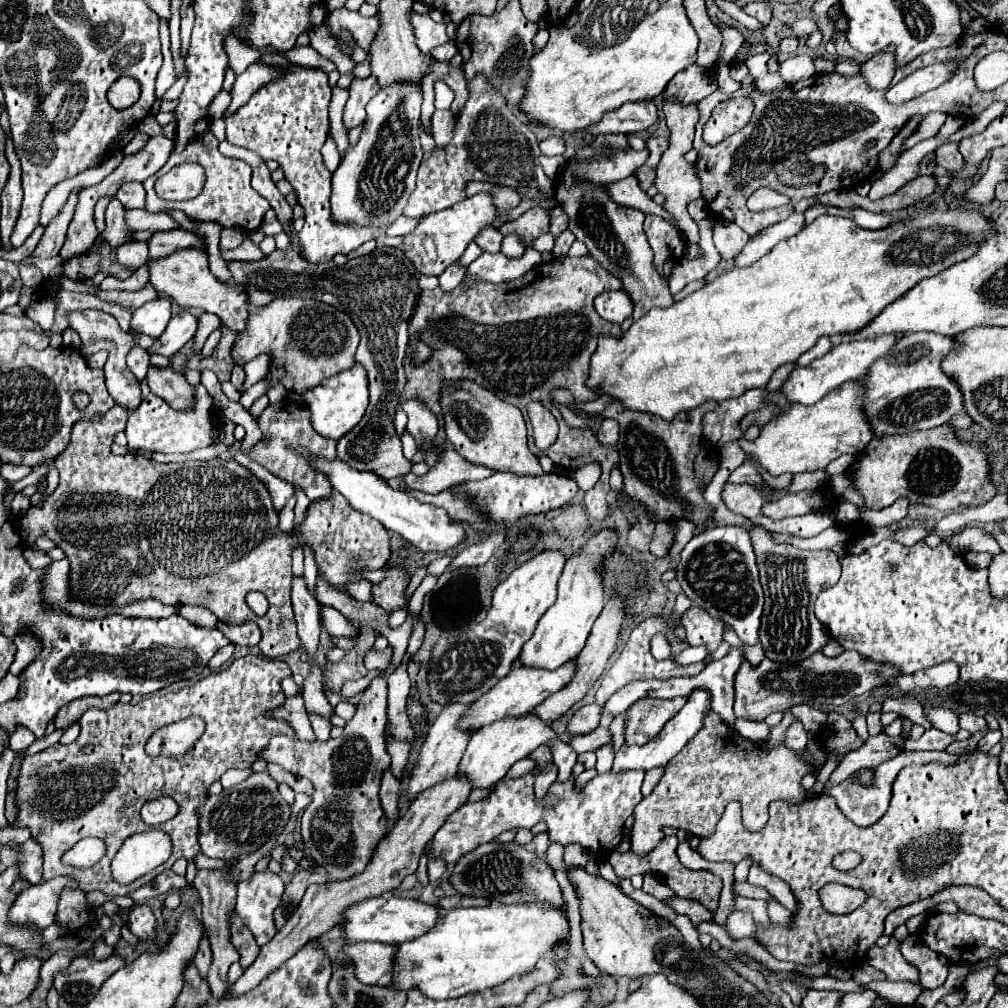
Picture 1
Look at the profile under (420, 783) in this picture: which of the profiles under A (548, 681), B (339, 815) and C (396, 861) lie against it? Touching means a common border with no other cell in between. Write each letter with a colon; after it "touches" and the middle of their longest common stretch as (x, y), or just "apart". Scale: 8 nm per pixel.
A: touches (464, 719)
B: apart
C: touches (434, 784)

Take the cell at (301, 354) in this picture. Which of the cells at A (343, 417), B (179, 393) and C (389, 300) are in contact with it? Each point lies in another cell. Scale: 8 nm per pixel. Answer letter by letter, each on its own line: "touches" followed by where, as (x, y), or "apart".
A: touches (325, 378)
B: apart
C: touches (326, 304)

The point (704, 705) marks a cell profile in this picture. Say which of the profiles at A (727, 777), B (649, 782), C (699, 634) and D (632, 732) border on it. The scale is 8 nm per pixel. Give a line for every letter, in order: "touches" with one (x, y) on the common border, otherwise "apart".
A: touches (689, 740)
B: touches (655, 766)
C: apart
D: touches (660, 729)

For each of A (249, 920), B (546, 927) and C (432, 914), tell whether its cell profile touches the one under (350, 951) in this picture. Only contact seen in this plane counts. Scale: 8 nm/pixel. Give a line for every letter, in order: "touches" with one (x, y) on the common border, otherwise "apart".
A: apart
B: touches (394, 965)
C: touches (375, 941)

